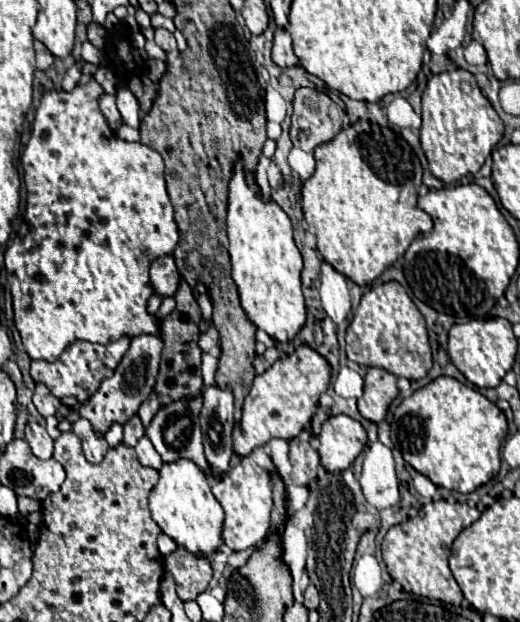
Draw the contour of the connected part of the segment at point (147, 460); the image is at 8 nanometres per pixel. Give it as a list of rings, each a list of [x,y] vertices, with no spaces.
[[[144,435],[138,439],[136,443],[136,455],[138,455],[138,461],[144,465],[144,467],[152,467],[152,469],[158,469],[162,467],[162,459],[158,455],[158,451],[154,449],[154,445],[150,443],[150,439]]]

